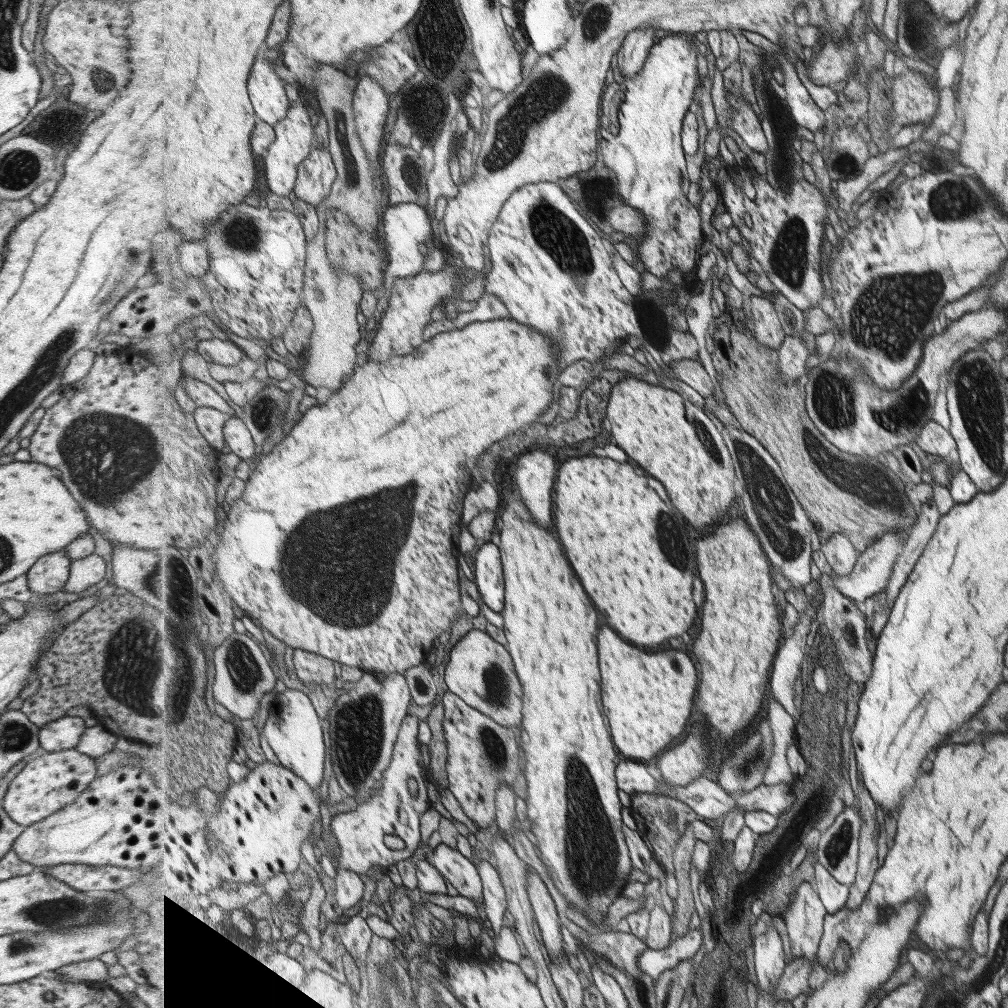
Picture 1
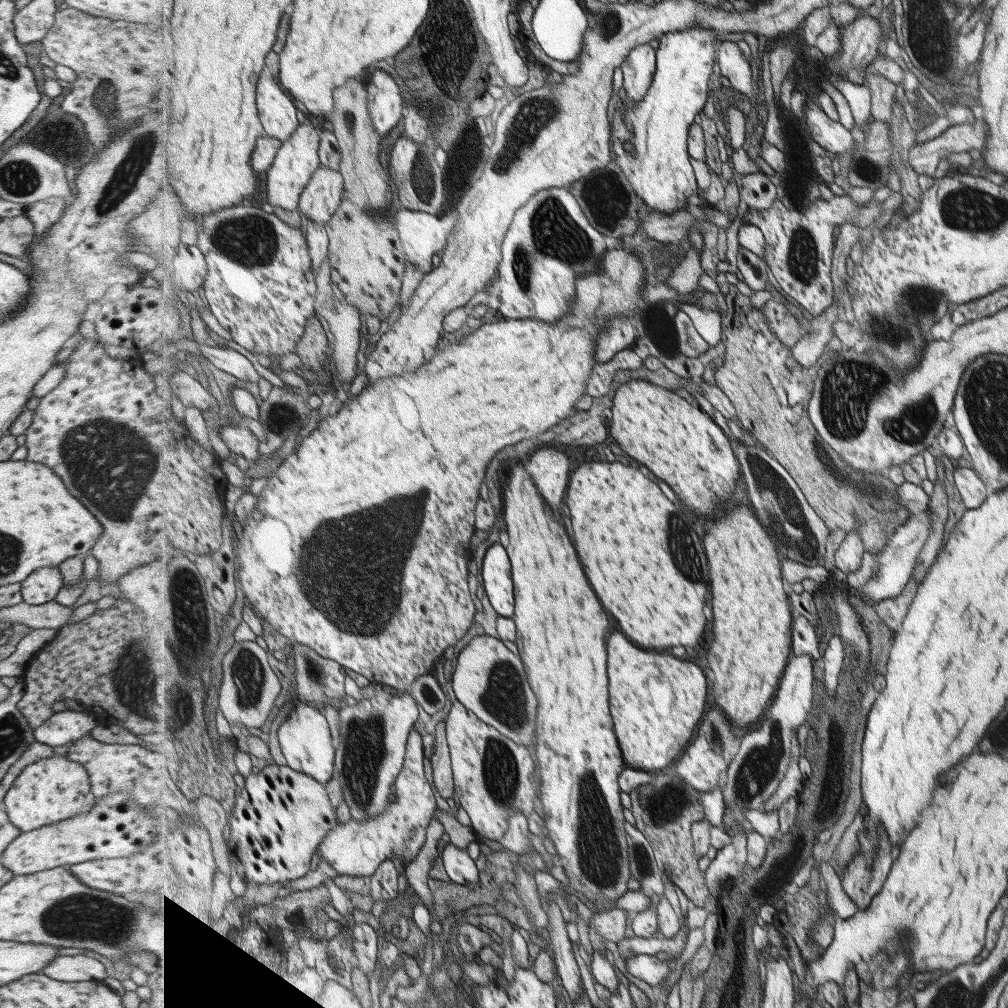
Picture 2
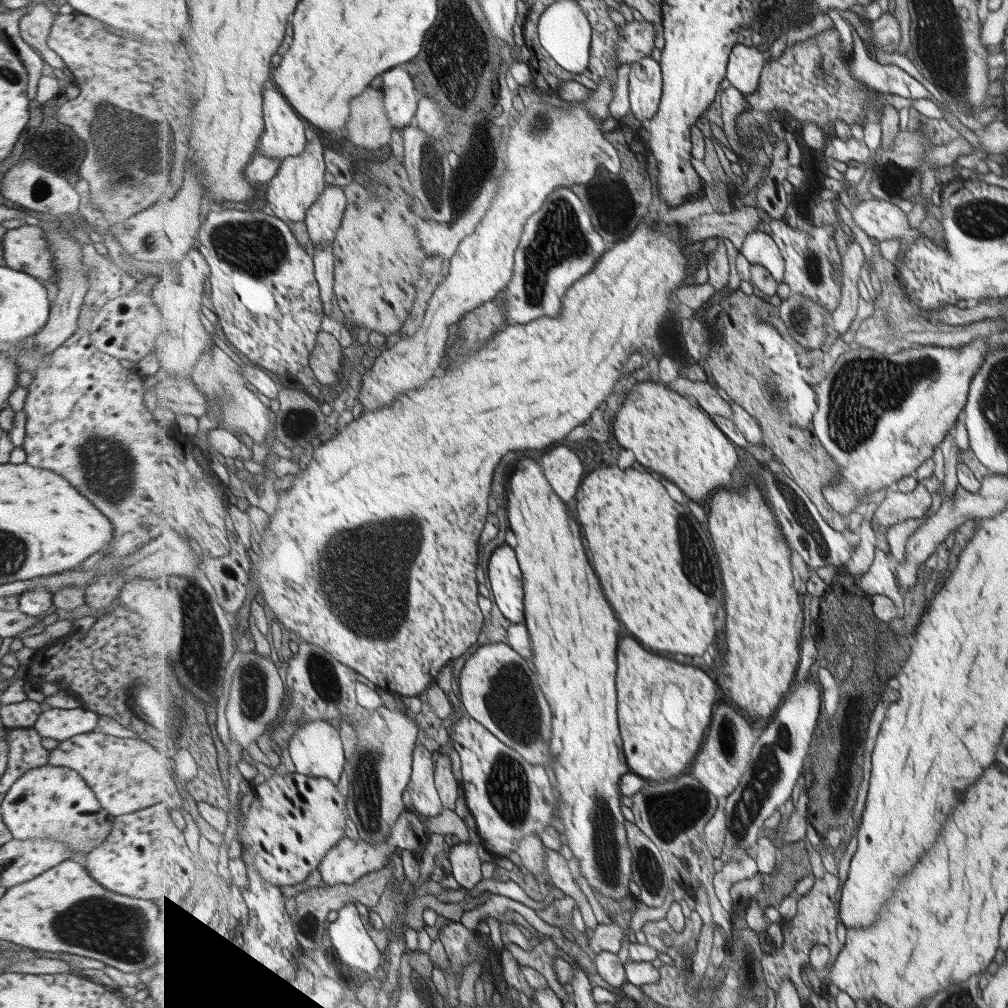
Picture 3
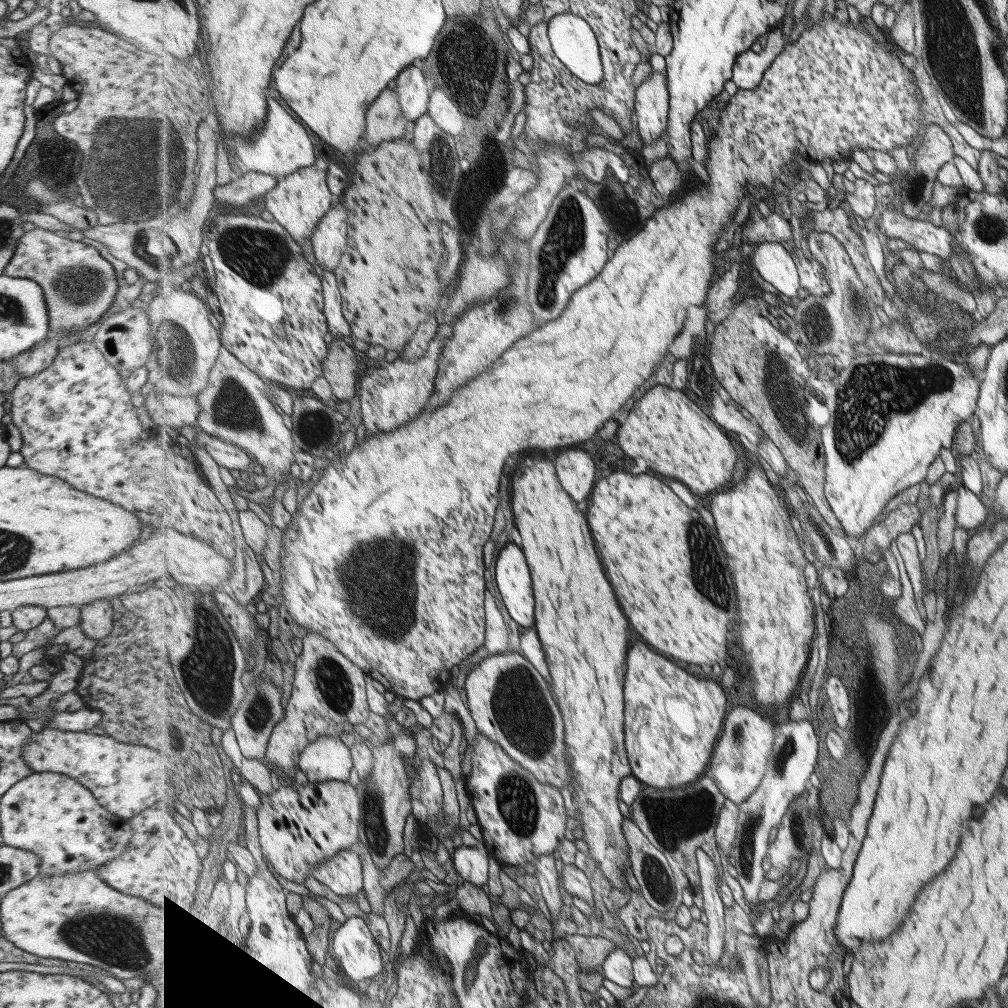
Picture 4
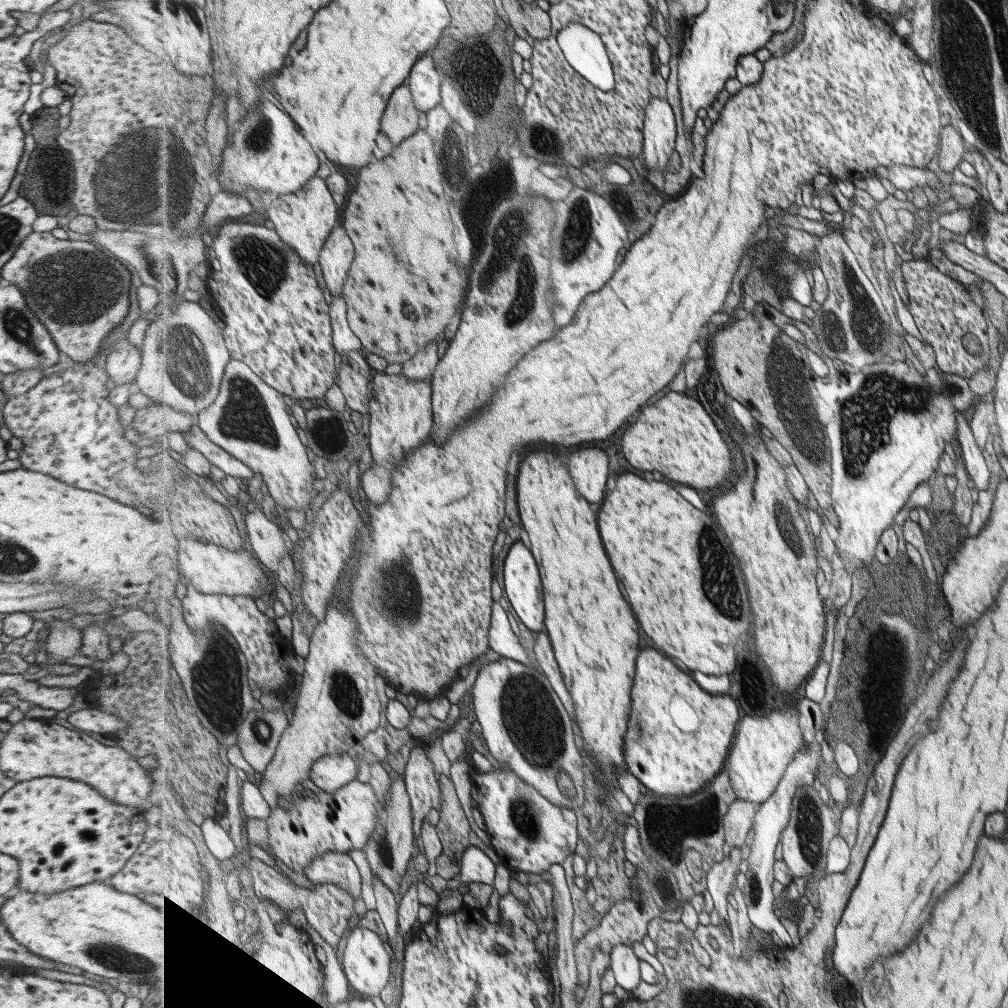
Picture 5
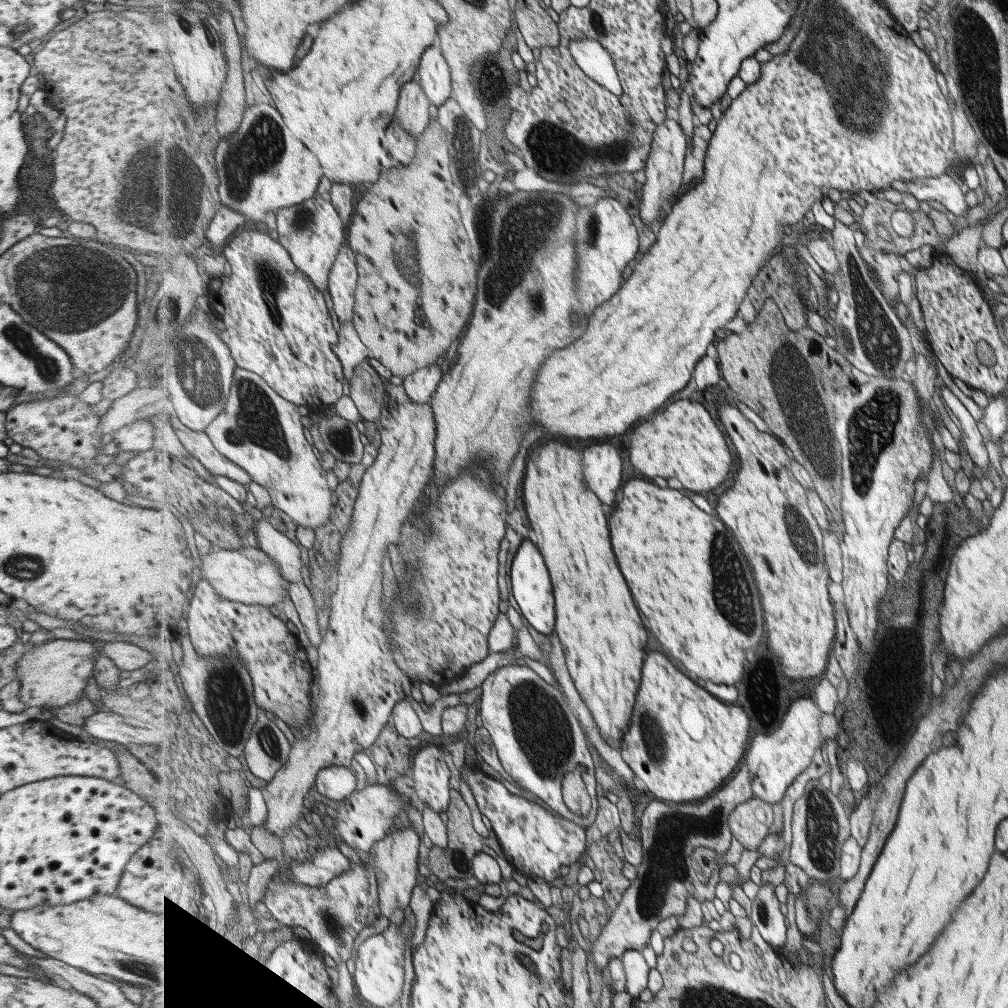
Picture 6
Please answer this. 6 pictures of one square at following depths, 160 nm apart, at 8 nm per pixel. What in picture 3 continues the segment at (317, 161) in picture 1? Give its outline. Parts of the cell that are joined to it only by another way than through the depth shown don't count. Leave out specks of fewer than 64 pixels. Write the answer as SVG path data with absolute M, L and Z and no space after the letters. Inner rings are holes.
M327 184L324 193L307 212L305 224L310 247L323 248L332 242L335 243L347 206L348 198L344 187Z

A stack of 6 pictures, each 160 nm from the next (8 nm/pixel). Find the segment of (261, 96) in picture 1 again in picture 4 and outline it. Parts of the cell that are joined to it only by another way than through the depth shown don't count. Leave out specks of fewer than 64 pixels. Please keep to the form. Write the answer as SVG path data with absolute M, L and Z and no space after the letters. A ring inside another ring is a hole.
M269 98L266 123L255 132L253 140L236 139L236 158L244 170L272 174L278 180L283 179L300 168L307 168L316 163L313 137L309 128L304 123L301 124L301 120L297 116L289 114L288 107L285 110L275 98Z

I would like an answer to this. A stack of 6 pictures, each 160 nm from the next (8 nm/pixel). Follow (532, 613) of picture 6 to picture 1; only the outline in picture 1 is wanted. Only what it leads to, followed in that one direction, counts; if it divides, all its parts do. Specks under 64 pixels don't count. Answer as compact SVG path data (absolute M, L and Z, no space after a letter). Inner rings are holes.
M480 544L475 556L474 574L482 599L496 617L505 611L505 576L497 544Z

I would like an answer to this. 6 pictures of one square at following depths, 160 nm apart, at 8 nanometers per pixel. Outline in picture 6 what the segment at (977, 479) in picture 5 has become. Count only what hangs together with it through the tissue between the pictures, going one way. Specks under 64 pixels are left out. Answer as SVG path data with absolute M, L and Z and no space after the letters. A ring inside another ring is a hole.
M941 385L939 389L945 406L949 408L953 416L957 418L957 422L959 422L961 438L964 440L968 458L972 460L976 468L981 470L981 475L987 476L990 464L987 460L987 451L983 446L984 439L981 438L981 434L975 427L975 420L947 387Z

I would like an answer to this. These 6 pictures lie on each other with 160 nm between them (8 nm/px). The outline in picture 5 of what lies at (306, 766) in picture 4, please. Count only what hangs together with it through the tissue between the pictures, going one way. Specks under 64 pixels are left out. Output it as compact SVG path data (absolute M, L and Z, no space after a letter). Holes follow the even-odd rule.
M352 753L328 754L311 769L310 780L323 791L335 792L353 782L358 770Z

